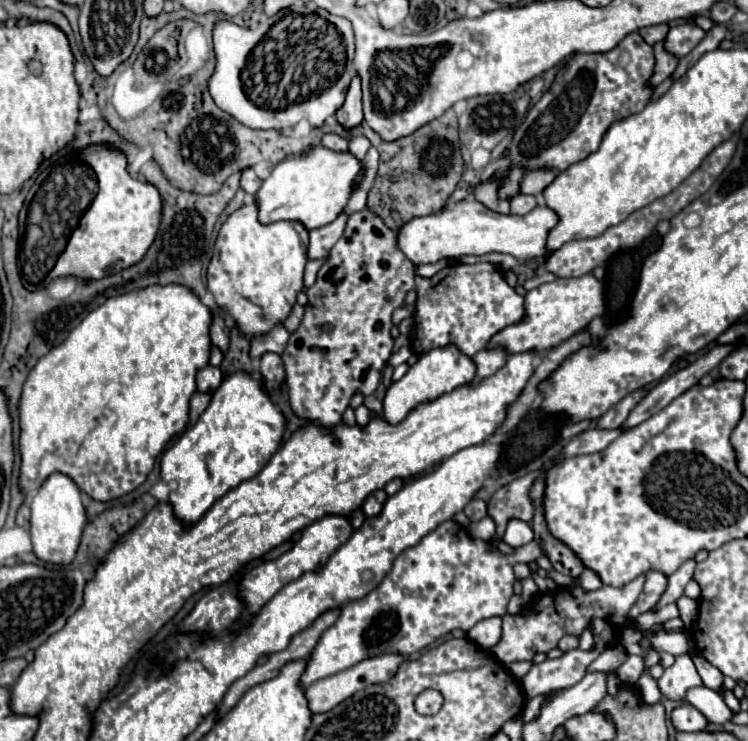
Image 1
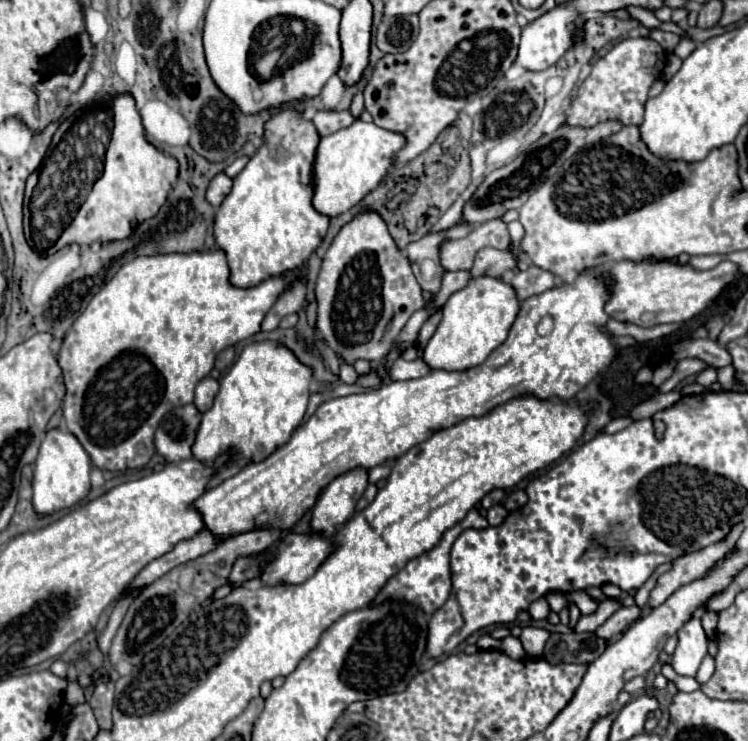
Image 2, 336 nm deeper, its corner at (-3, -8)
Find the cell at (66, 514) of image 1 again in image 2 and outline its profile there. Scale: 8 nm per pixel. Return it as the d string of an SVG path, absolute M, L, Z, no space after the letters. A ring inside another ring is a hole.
M52 429L46 433L40 453L36 457L36 469L34 469L34 495L32 505L34 511L40 517L58 513L62 509L70 509L72 505L86 499L90 493L90 457L84 451L84 447L78 443L78 439L62 429Z

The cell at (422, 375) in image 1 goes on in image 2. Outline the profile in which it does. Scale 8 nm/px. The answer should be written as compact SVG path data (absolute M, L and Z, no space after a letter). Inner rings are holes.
M492 277L470 279L462 291L444 303L442 321L424 349L424 363L434 371L466 371L466 367L478 367L506 339L518 309L516 293L508 283Z

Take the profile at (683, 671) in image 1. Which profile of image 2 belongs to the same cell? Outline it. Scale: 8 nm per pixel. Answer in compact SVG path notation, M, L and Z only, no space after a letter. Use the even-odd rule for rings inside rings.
M696 613L680 631L678 631L678 647L672 655L672 667L678 675L696 677L696 671L702 659L708 653L708 639L700 625L700 615Z

